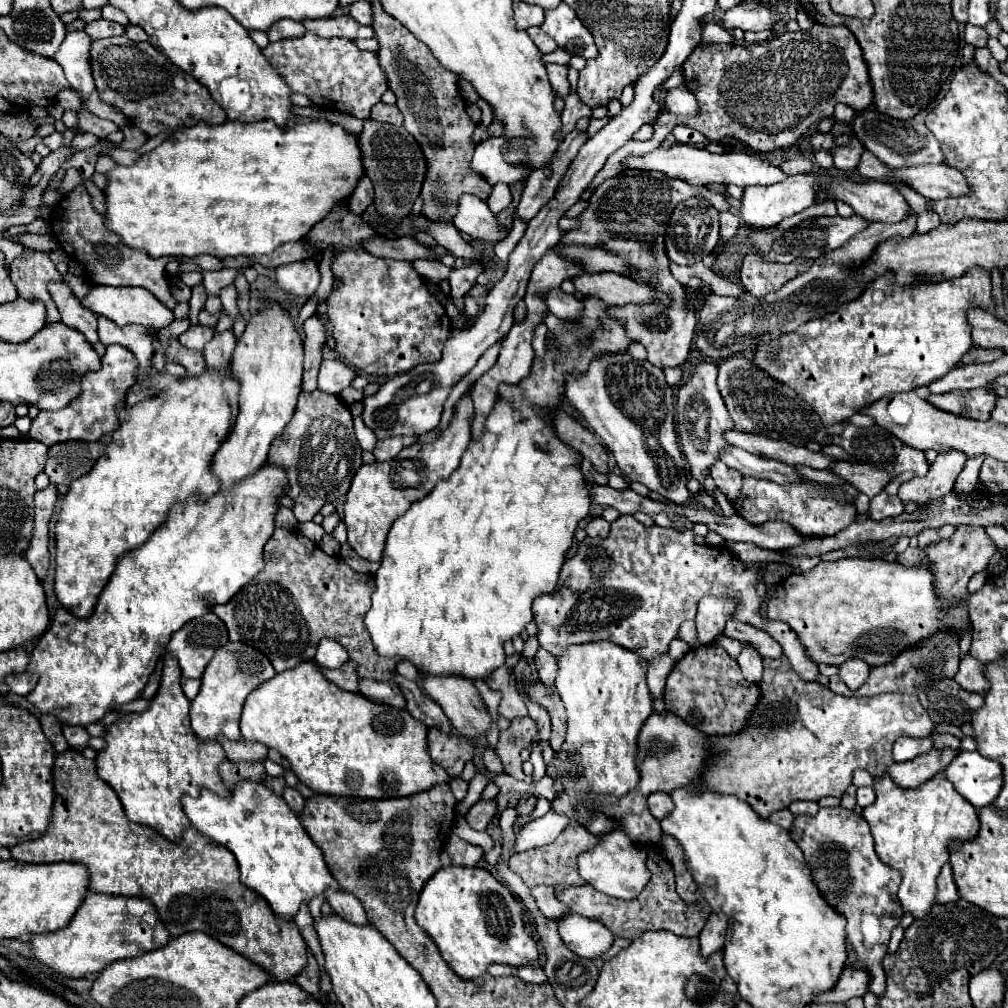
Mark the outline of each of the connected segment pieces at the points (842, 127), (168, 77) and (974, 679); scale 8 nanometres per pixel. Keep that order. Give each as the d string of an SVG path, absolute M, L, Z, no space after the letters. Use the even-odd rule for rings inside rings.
M836 123L830 133L812 135L814 149L826 149L834 157L834 165L842 171L850 171L858 165L860 155L864 153L862 143L846 123Z
M126 35L94 41L92 75L102 99L120 109L126 119L134 127L142 129L148 137L164 131L174 133L184 127L194 127L196 123L220 125L226 121L226 113L214 103L206 87L202 89L194 77L180 71L150 43L136 43Z
M972 655L962 657L960 669L958 669L954 681L958 681L958 685L962 685L962 689L966 689L970 693L986 695L990 689L990 683L982 671L982 663L978 659L974 659Z

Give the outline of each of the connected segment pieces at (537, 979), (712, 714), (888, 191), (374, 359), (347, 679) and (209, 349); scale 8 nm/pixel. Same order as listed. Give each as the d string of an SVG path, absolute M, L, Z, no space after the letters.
M522 965L522 969L518 969L516 975L526 983L544 983L546 981L544 969L540 969L536 965Z
M700 645L690 649L672 669L666 681L666 711L682 717L690 727L706 735L730 735L746 727L746 717L760 699L760 687L748 683L738 663L720 645Z
M830 177L828 193L834 195L834 199L848 203L854 209L854 213L860 217L866 217L866 221L898 223L910 215L910 207L904 201L904 197L892 185L882 181L850 181L846 177Z
M342 203L334 207L324 221L314 225L306 243L316 259L334 247L332 273L340 285L328 299L328 319L334 327L336 353L344 357L350 367L366 375L390 377L408 373L418 363L436 363L442 357L442 347L452 331L452 323L444 307L428 293L412 263L378 259L362 249L360 243L374 235L362 217L352 215L348 203Z
M346 661L340 669L322 669L322 673L334 681L338 687L346 689L346 691L358 691L358 683L360 683L360 675L356 673L358 663L356 661Z
M230 329L224 331L224 333L216 333L214 339L206 343L206 349L202 349L204 359L208 355L206 365L210 369L224 369L224 367L228 367L234 347L236 347L236 337L234 337L234 333Z

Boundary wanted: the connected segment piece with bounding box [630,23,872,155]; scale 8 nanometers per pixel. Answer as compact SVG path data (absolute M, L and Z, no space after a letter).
M814 23L808 31L784 33L766 43L744 43L744 45L698 45L684 63L686 87L696 95L700 103L700 113L694 117L676 117L668 111L660 113L654 121L654 137L648 141L630 141L634 155L644 155L650 149L656 149L676 125L688 125L698 129L710 141L722 141L724 137L734 137L754 151L768 153L774 149L786 149L798 143L810 127L818 125L822 119L832 117L836 103L850 105L854 111L862 111L872 105L872 85L866 69L866 61L862 57L862 49L856 37L850 33L846 25L826 27Z

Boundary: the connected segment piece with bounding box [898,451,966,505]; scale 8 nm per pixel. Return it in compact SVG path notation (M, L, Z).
M948 451L936 457L930 465L930 471L924 477L916 477L908 483L902 483L898 489L898 497L902 503L926 505L930 499L944 497L952 493L954 481L966 463L966 455L960 451Z

